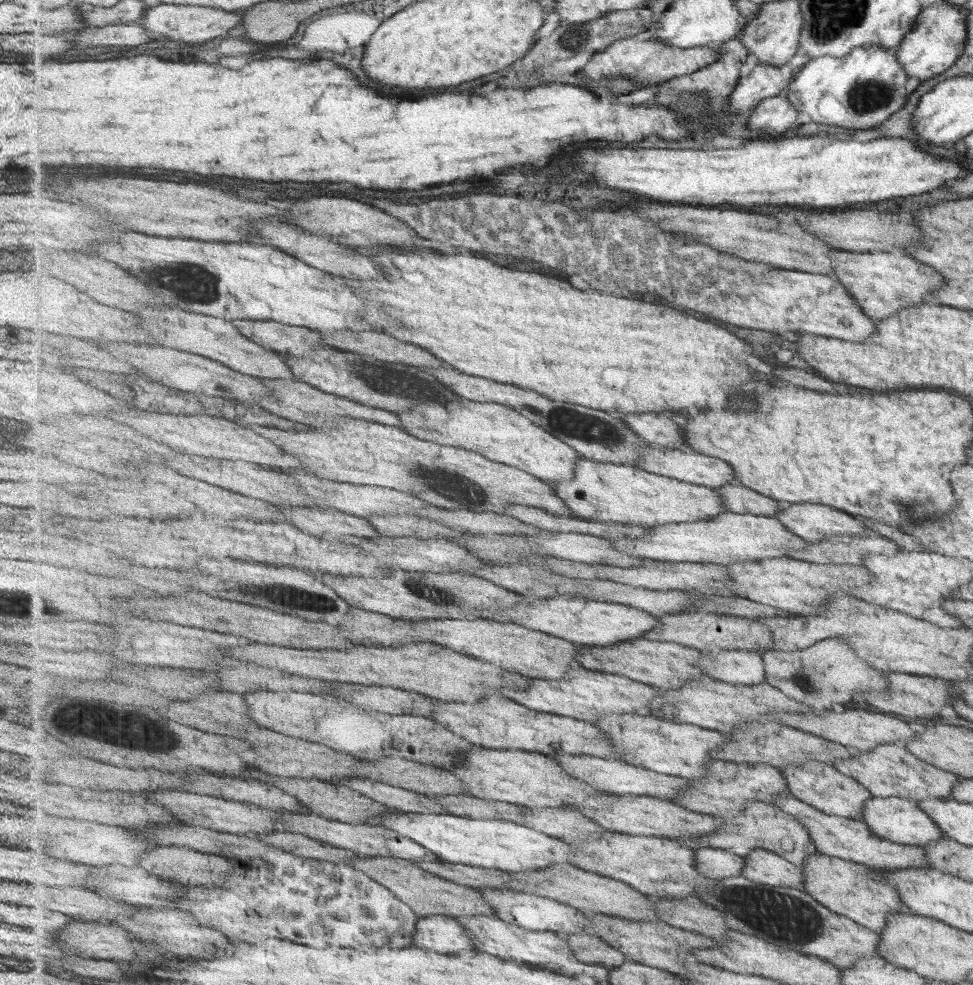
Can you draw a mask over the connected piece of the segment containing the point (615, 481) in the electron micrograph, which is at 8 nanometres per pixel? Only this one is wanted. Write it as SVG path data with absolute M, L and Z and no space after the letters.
M579 458L575 479L552 484L574 517L622 525L669 525L713 519L727 512L724 498L707 486L653 474L635 466Z

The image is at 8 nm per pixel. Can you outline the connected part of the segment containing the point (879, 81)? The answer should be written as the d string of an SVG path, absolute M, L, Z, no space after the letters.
M866 45L854 48L850 54L843 58L820 56L811 59L798 72L794 81L789 84L786 95L793 103L793 107L819 128L841 126L841 128L859 130L875 129L887 117L903 108L905 102L908 101L907 96L919 83L914 77L905 76L900 63L894 57L894 52L895 49L885 50L882 46Z

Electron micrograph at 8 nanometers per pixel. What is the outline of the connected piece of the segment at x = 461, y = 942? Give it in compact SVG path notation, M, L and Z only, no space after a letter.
M445 915L419 917L415 924L416 933L413 935L415 944L425 948L433 946L441 954L457 954L461 950L476 950L475 944L469 937L469 931L456 919Z

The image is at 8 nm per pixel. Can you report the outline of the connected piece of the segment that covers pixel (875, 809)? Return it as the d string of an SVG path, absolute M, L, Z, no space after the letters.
M873 796L866 802L864 808L864 820L872 829L873 832L881 838L889 839L894 843L902 845L923 846L932 840L945 837L942 830L929 818L925 811L922 811L918 804L909 799L897 797L879 798Z

